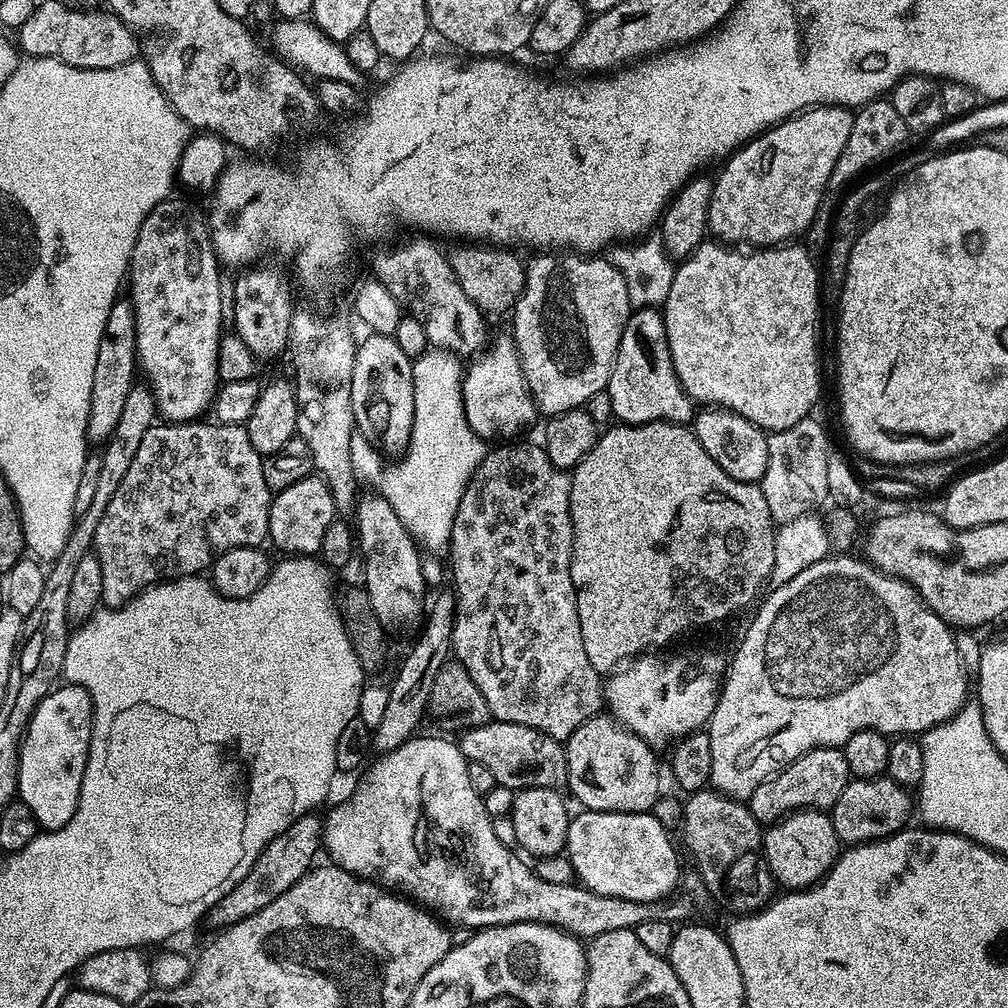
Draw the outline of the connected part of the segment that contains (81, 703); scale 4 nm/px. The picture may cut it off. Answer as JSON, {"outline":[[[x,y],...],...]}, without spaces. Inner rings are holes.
{"outline":[[[65,683],[38,704],[20,743],[16,790],[41,829],[57,832],[78,810],[82,774],[92,745],[92,699],[82,686]]]}

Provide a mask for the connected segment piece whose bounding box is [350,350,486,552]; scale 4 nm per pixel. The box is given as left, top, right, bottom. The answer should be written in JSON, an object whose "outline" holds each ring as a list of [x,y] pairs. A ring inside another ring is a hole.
{"outline":[[[429,350],[412,361],[412,377],[414,378],[414,426],[412,437],[407,448],[393,464],[387,464],[379,448],[366,437],[354,434],[350,438],[350,462],[356,471],[357,481],[369,484],[380,497],[398,514],[398,518],[406,526],[413,540],[421,549],[429,548],[432,552],[440,552],[452,542],[454,514],[458,514],[458,506],[462,502],[462,494],[472,481],[472,475],[484,461],[486,455],[485,441],[472,429],[464,413],[464,399],[460,393],[462,383],[461,357],[456,354],[437,354]]]}

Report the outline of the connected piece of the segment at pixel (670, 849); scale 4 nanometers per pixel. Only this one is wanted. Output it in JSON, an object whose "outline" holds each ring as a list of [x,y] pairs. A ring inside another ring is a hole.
{"outline":[[[580,810],[568,821],[566,855],[575,879],[587,891],[651,906],[671,897],[681,883],[682,867],[668,832],[652,812]]]}

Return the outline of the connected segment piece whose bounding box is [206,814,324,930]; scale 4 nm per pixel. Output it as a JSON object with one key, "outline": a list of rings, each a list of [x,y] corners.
{"outline":[[[309,814],[294,821],[285,832],[278,834],[278,838],[274,838],[265,846],[246,878],[242,878],[242,882],[238,882],[238,886],[234,886],[234,890],[230,890],[226,898],[222,898],[209,910],[206,924],[216,928],[215,930],[223,930],[270,906],[274,898],[286,894],[286,890],[290,890],[290,886],[298,883],[317,863],[316,855],[321,855],[323,839],[324,822],[319,815],[316,817],[316,814]]]}

